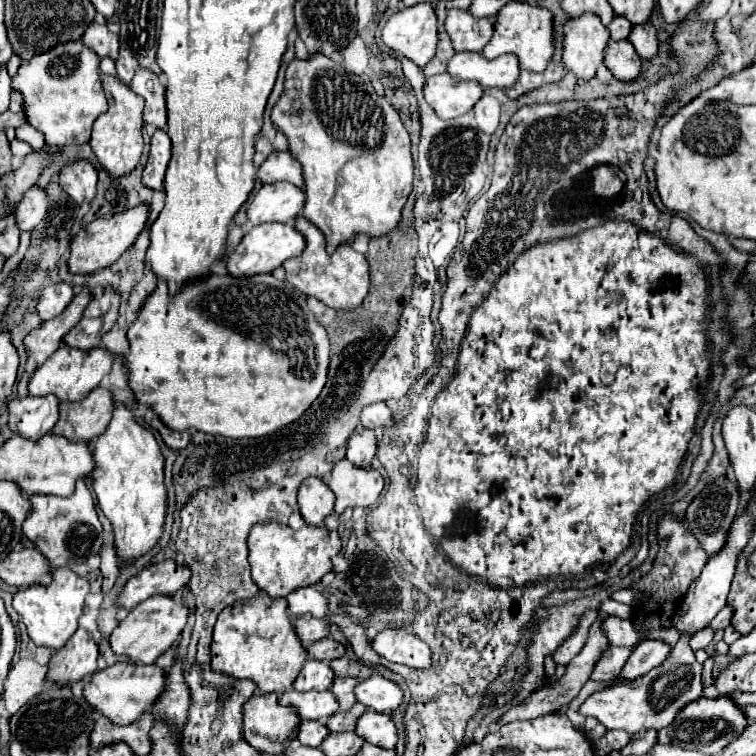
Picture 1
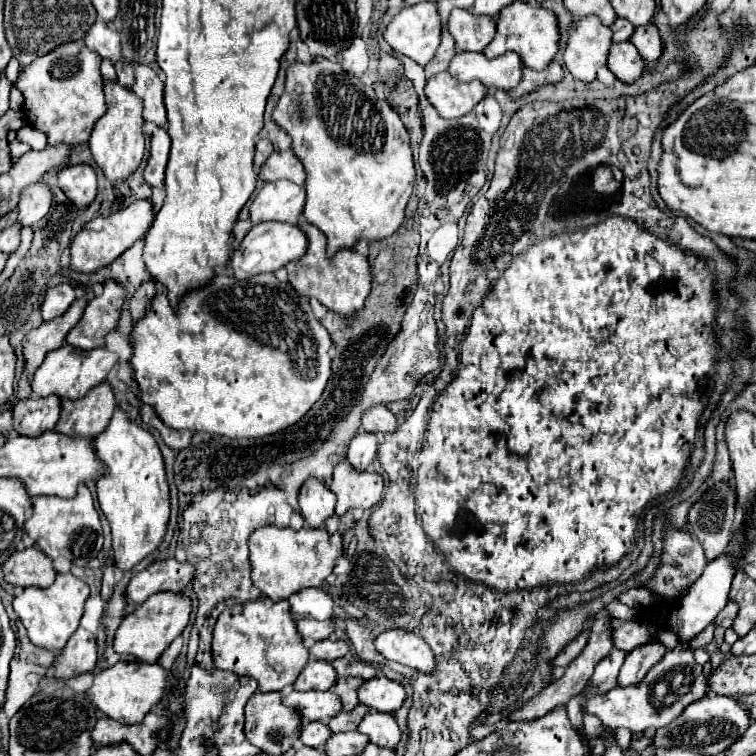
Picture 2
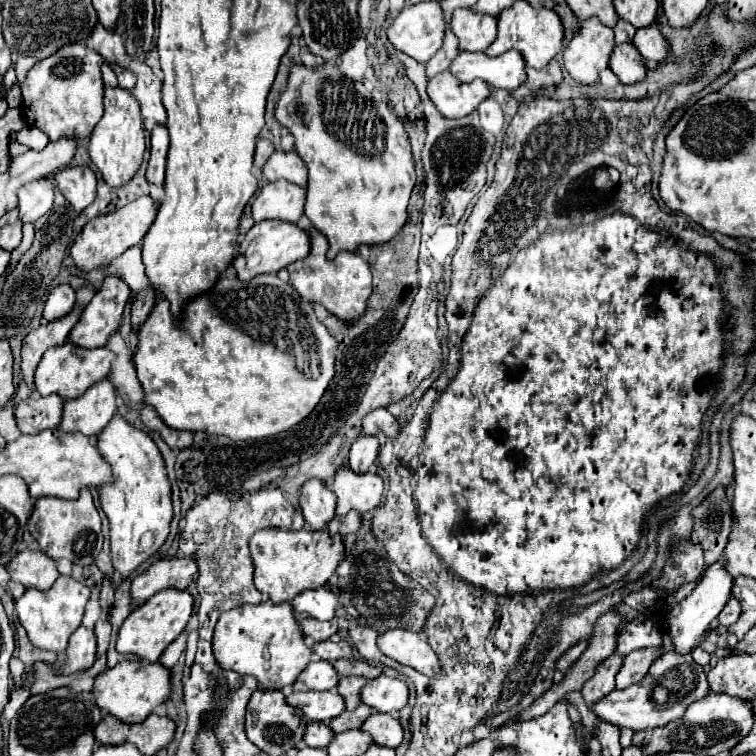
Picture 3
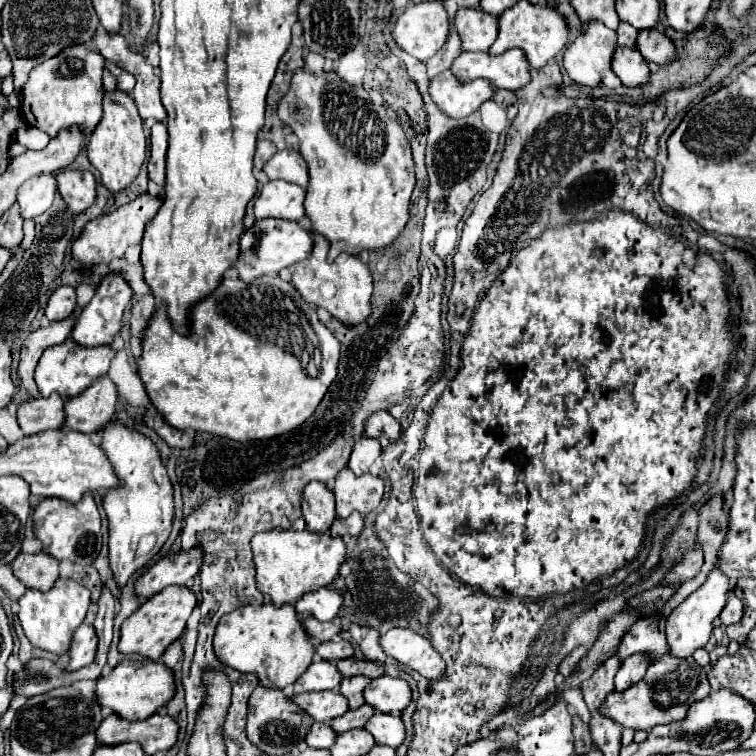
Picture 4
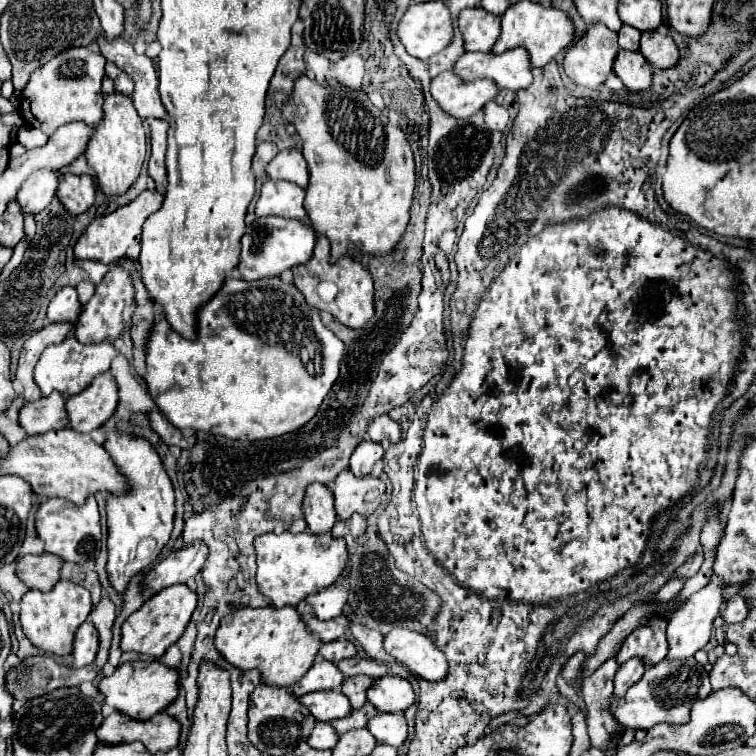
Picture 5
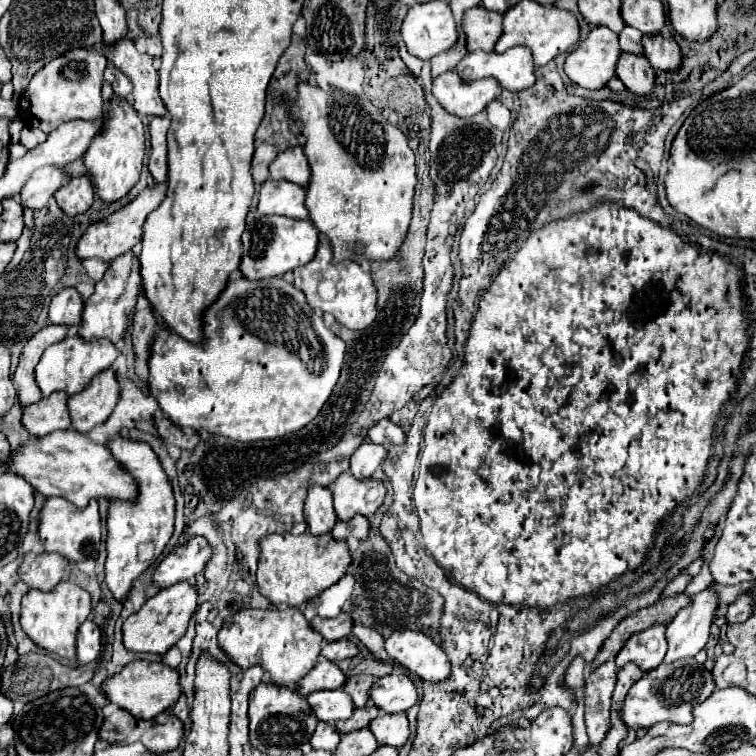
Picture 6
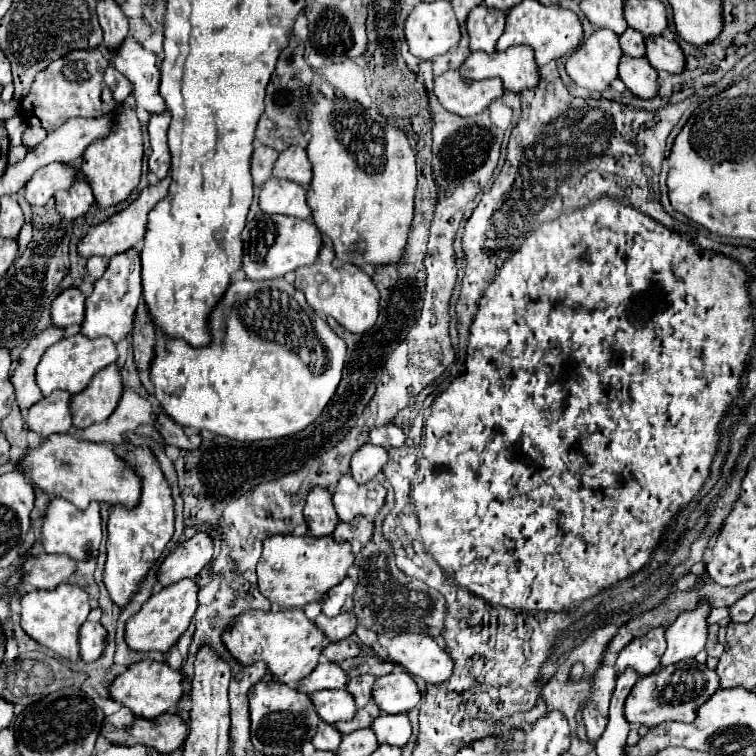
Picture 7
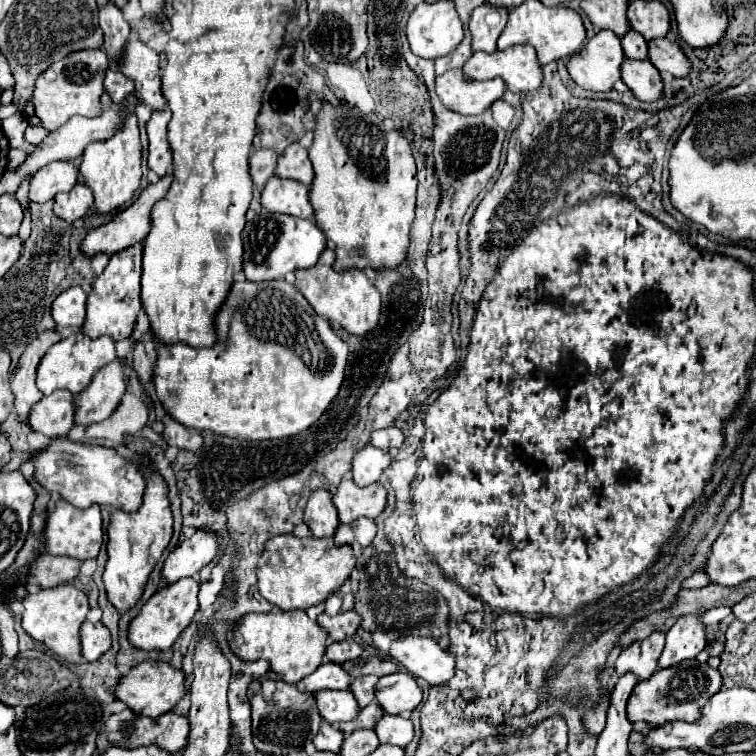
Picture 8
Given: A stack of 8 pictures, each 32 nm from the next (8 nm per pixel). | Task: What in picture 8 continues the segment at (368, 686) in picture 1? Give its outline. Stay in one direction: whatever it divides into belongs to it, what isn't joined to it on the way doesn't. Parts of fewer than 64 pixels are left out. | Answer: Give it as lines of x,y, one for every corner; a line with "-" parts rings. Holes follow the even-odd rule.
394,672
382,676
376,682
374,696
380,708
386,710
386,714
412,712
422,702
422,690
416,684
414,676
408,672

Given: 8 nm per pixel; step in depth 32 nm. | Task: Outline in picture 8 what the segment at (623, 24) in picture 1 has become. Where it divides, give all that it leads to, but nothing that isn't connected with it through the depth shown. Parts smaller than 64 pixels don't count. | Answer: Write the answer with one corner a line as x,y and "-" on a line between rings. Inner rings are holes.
628,30
622,38
622,48
624,48
624,54
628,58
636,58
636,60
646,60
648,56
648,44
646,40
636,32
636,30

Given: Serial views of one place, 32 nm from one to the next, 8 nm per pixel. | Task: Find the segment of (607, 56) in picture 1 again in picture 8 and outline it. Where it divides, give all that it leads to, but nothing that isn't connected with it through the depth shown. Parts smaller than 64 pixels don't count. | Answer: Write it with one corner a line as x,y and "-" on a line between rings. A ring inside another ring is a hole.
624,58
620,76
642,102
654,102
660,98
660,72
648,60

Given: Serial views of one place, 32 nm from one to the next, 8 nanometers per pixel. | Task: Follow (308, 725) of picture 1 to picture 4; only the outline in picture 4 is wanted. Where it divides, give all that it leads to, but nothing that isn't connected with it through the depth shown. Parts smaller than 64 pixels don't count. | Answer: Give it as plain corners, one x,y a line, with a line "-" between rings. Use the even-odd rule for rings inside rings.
314,722
306,734
306,744
310,748
328,748
332,746
332,742
336,740
336,732
328,726
328,724
322,724
322,722

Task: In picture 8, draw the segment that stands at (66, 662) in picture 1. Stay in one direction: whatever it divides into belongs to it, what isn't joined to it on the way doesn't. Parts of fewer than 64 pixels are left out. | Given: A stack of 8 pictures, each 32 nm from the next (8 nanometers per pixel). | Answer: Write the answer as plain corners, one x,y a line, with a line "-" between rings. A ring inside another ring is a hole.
86,620
80,628
80,646
82,658
86,662
98,660
110,648
110,632
102,622

